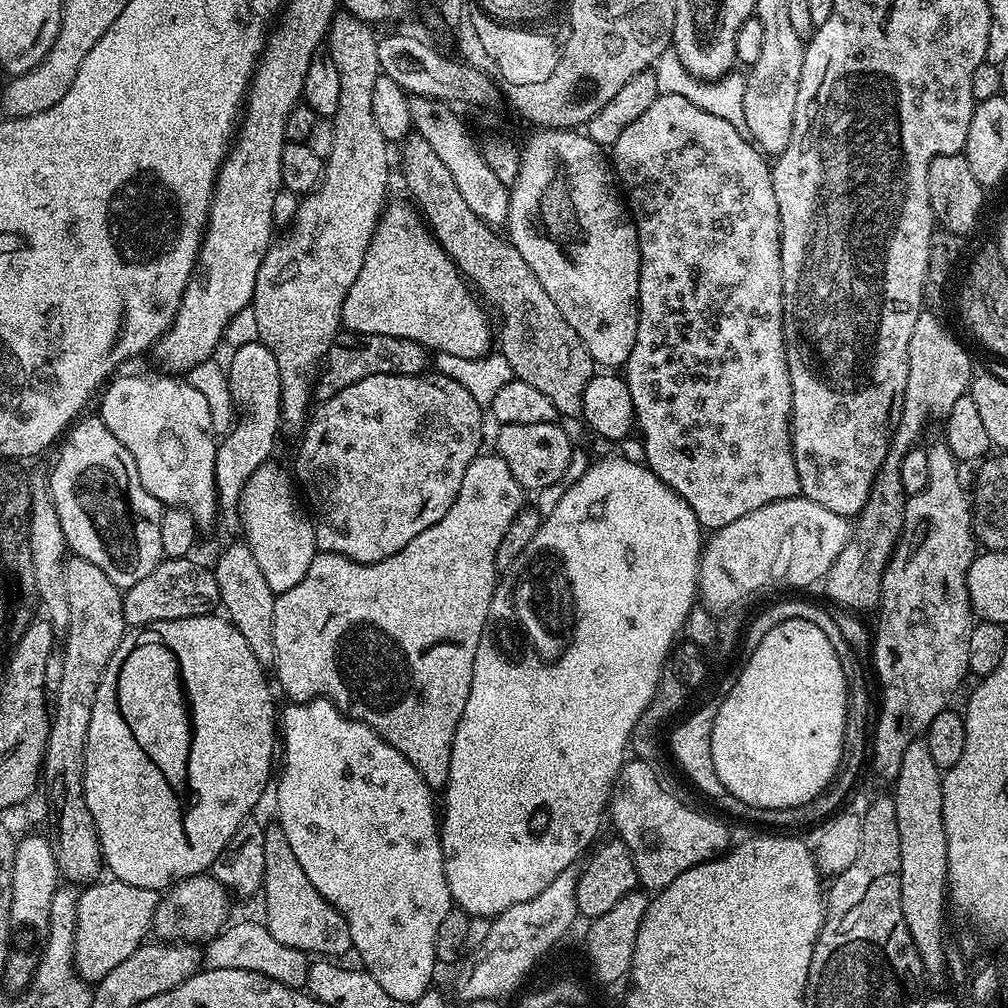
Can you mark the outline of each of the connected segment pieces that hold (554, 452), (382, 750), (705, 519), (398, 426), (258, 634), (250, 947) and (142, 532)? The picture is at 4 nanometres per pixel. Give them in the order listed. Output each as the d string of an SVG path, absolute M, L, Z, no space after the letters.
M540 422L534 426L499 425L500 433L496 436L495 455L501 456L506 466L510 466L510 474L514 474L521 488L539 490L558 482L562 474L566 474L574 443L568 437L567 430L559 428L558 425L556 422Z
M317 698L307 702L292 702L287 705L289 708L282 712L282 748L284 744L284 769L279 769L278 779L274 784L274 792L276 788L276 816L280 829L286 834L286 842L290 842L290 850L294 850L294 858L298 858L298 866L302 866L302 871L306 873L306 878L310 878L310 882L314 882L314 890L318 890L318 894L322 894L322 898L326 898L326 902L330 902L342 914L342 918L346 918L346 926L350 926L350 938L352 939L352 947L355 955L360 955L363 971L373 976L374 981L378 982L390 994L391 998L398 999L399 1002L414 1003L422 998L425 992L433 987L432 975L438 969L438 961L436 959L436 951L434 950L434 938L438 926L442 923L442 918L446 918L446 914L454 906L452 895L450 894L450 886L446 882L446 870L444 869L444 855L442 854L442 846L440 845L440 830L438 827L438 808L432 805L433 789L428 787L428 783L422 778L422 774L417 768L410 763L398 750L394 750L394 746L390 746L390 742L386 742L377 732L370 726L366 726L360 720L350 720L344 713L340 712L335 704L327 698Z
M661 94L639 118L634 118L634 122L626 126L626 130L622 130L622 134L618 134L615 144L610 148L610 163L640 239L638 330L634 350L630 350L630 358L623 365L622 375L628 382L630 398L634 402L638 432L640 428L644 435L643 459L647 467L687 502L704 530L730 526L730 522L750 514L750 510L801 495L798 470L792 453L792 386L788 342L784 338L780 207L778 198L774 198L772 170L765 153L745 133L734 130L730 122L722 122L722 118L706 114L706 110L694 106L694 102L678 94Z
M374 374L370 378L362 378L362 382L354 382L350 386L341 388L334 394L334 398L323 401L319 407L311 413L310 419L304 425L302 435L299 437L299 439L301 438L300 453L296 456L294 476L302 492L302 487L304 487L304 492L308 495L309 502L312 503L310 512L314 517L317 549L345 556L359 564L382 562L382 558L390 558L394 554L398 554L398 550L402 550L402 546L406 546L406 542L410 542L410 538L418 538L418 534L422 534L422 530L434 526L434 522L438 522L438 518L442 518L442 514L446 514L446 510L450 510L454 498L458 498L458 490L462 486L466 466L470 466L470 462L474 462L474 458L481 455L482 452L480 443L484 440L485 409L478 402L474 402L470 390L466 390L466 386L458 386L458 382L454 382L454 378L446 378L439 374L422 376Z
M232 542L214 563L216 581L220 587L220 602L227 619L231 620L238 634L246 638L246 646L254 650L254 658L265 666L274 665L274 602L277 593L266 586L266 578L262 578L262 566L258 566L258 558L252 553L252 545L247 542Z
M244 920L241 924L229 923L220 935L207 941L202 960L210 968L250 970L266 978L274 978L282 982L282 986L298 989L305 987L310 965L309 953L299 952L294 946L282 946L282 942L278 942L278 938L274 938L274 934L270 934L270 930L263 923L256 921L255 924L252 920Z
M99 418L84 419L77 419L68 428L59 445L60 457L50 475L52 500L71 555L86 558L86 562L98 566L98 570L102 570L102 574L106 574L106 578L110 578L117 588L126 590L134 586L134 582L142 582L142 578L146 578L146 574L150 574L164 556L159 530L162 505L142 486L134 458L103 421Z

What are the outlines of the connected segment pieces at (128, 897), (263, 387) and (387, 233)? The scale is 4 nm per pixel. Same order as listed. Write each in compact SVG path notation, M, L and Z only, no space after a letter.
M115 878L87 885L76 900L76 930L72 934L72 967L76 975L95 982L106 978L114 966L126 962L149 939L160 902L157 889L130 886Z
M260 341L248 343L231 354L233 356L230 364L227 363L226 373L237 418L232 430L217 445L215 456L215 486L219 506L216 531L223 542L231 541L232 534L239 533L241 492L254 470L271 459L276 434L281 427L281 376L274 354Z
M389 203L385 207L376 224L376 233L368 244L362 270L358 278L354 278L354 286L350 286L346 302L342 302L341 325L350 332L386 334L413 340L436 354L445 352L458 358L489 355L491 348L488 347L494 344L494 328L488 325L489 313L485 305L461 276L456 263L441 248L439 240L426 227L421 213L411 203L408 204Z

